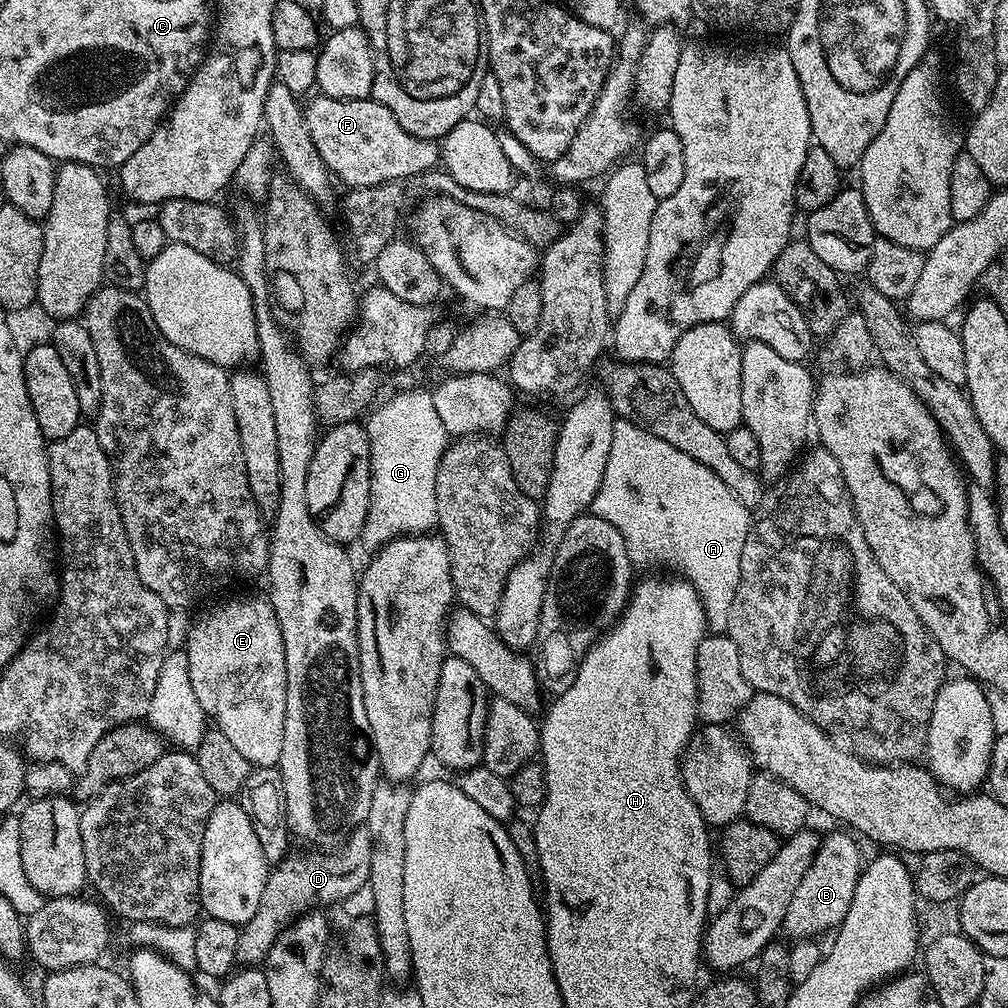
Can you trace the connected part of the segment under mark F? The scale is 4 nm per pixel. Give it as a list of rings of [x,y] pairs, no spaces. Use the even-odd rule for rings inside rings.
[[[316,94],[309,104],[303,105],[306,126],[318,154],[322,154],[324,167],[337,181],[348,184],[349,189],[369,188],[375,184],[388,184],[391,180],[411,180],[414,176],[423,176],[425,172],[435,169],[441,159],[441,149],[437,141],[423,140],[398,126],[394,114],[386,110],[377,100],[339,100],[323,94]]]

